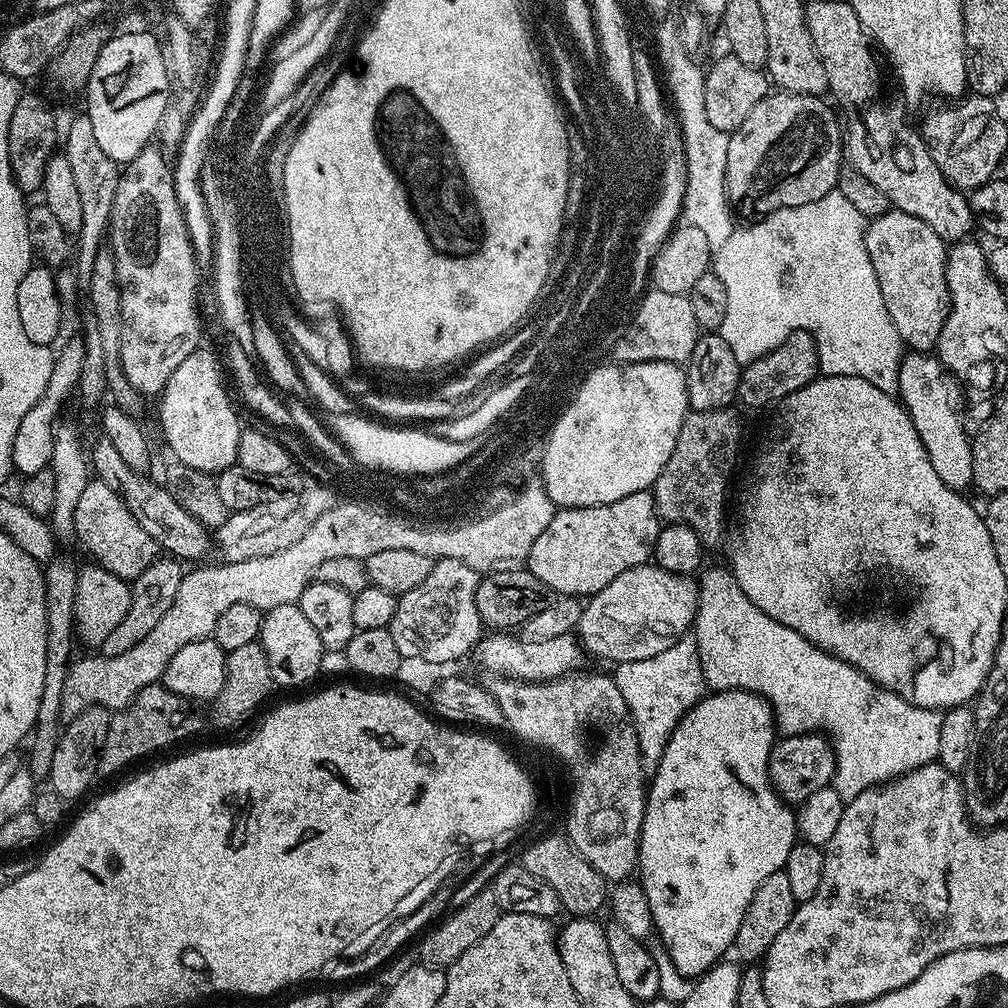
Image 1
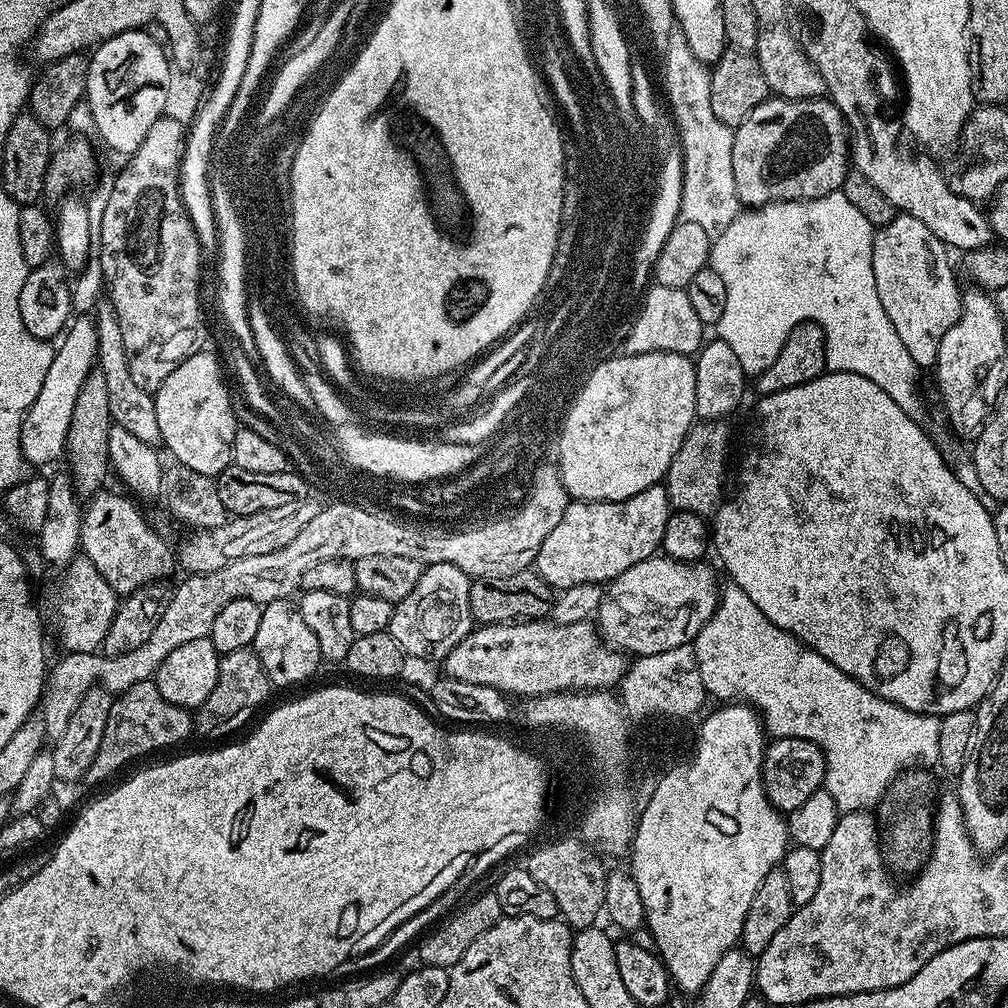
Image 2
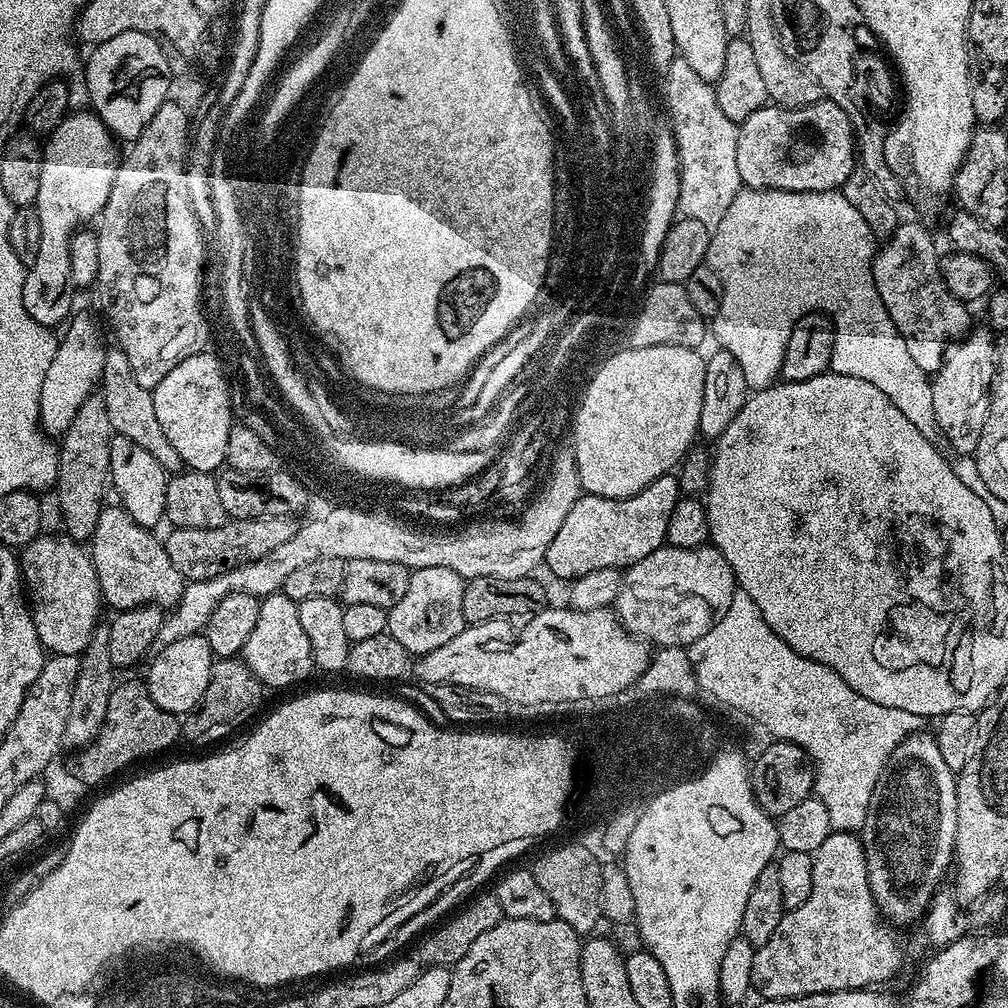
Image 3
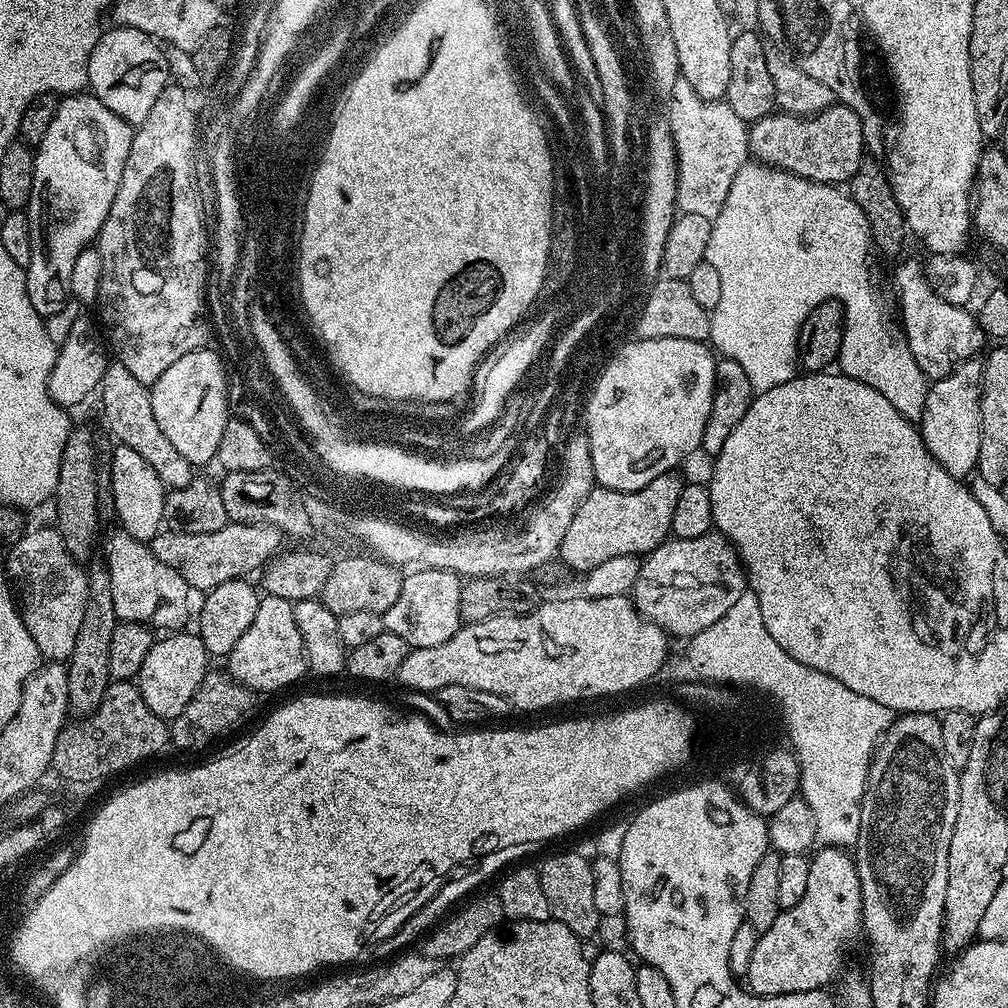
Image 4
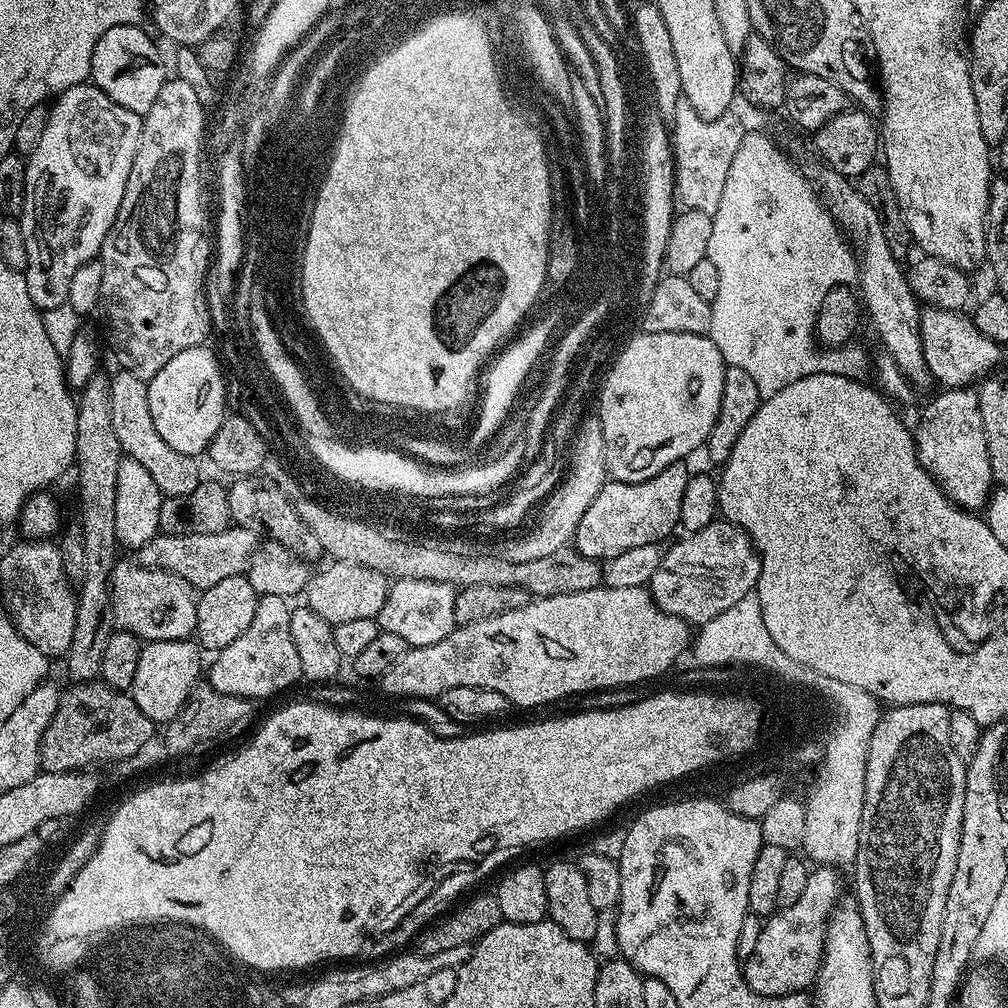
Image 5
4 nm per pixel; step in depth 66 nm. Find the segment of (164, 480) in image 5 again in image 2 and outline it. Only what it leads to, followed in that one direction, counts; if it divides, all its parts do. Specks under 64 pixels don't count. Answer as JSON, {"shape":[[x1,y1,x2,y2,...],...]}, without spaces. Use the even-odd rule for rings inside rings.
{"shape":[[106,298,98,300,94,309,94,319,98,330,98,367,106,378,106,395,110,402,110,414,113,424,122,426,129,434,135,434,142,442,153,446,161,443,158,430,158,410,153,393,142,390,142,386,134,383,130,370,126,366,126,346,122,346,122,326,118,326,118,318,114,314,112,304]]}

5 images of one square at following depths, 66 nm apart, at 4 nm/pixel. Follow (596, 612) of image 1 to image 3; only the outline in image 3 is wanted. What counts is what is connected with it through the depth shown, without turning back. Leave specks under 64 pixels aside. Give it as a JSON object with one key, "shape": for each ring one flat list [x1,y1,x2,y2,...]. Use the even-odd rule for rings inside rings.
{"shape":[[665,546,654,550,654,554,646,554,637,564,631,564,623,573,621,590,616,596,614,611,624,629,632,636,660,648,687,648,714,622,726,614,732,596,738,591,736,576,730,570,730,562,718,548,705,546,702,548,673,548]]}

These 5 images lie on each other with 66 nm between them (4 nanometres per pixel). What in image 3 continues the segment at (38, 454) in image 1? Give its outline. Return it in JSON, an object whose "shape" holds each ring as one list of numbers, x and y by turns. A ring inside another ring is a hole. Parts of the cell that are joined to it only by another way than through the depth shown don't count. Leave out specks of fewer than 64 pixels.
{"shape":[[85,311,67,321,64,336,62,332,62,339,56,345,54,362,50,362,50,370,46,370,40,399,40,427,49,437,64,435,70,422,74,422,74,414,78,414,78,406,97,391,102,378,109,345,104,344,104,332,92,315,91,311]]}

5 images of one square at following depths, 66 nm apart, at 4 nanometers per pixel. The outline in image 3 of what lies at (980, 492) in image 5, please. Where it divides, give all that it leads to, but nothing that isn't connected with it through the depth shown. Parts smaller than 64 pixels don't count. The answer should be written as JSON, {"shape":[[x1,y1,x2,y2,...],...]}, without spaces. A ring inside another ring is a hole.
{"shape":[[987,327,975,328,948,345,942,366,931,377,934,418,938,418,947,447,952,447,951,451,956,454,975,453,978,438,982,438,982,426,986,426,988,398,992,395,992,380,996,377,998,353,993,333]]}

